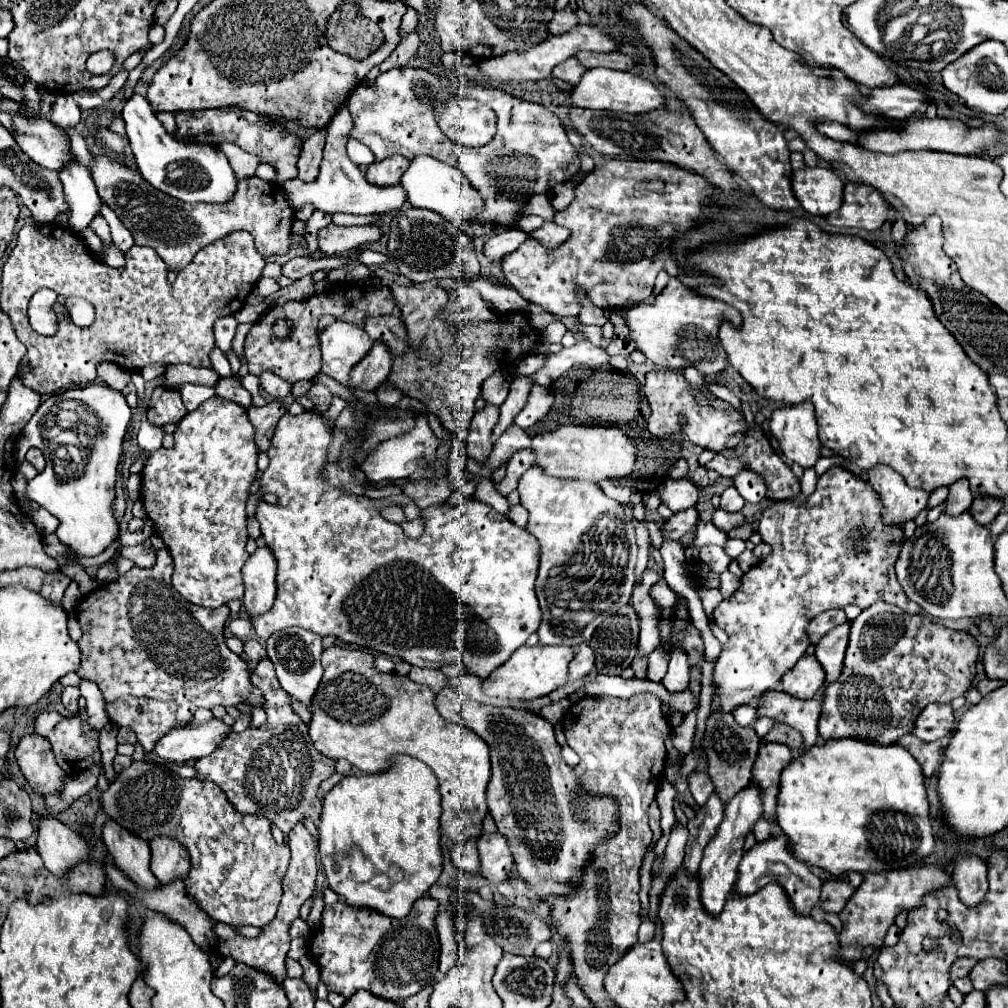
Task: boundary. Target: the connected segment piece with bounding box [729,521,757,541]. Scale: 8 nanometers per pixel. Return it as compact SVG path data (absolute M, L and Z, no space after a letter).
M749 521L749 523L745 523L745 525L741 525L741 527L735 527L731 533L729 533L729 537L733 537L733 539L743 539L743 541L747 541L753 533L757 531L757 527L755 527L755 521Z

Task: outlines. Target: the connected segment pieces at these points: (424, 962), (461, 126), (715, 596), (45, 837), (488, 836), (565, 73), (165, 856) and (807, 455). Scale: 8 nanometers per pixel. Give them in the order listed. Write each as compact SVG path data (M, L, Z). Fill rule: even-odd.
M423 897L413 905L411 913L405 919L389 919L385 915L377 915L375 911L353 909L347 907L345 901L337 901L335 905L325 907L321 925L315 929L315 935L311 939L311 959L317 961L323 983L329 987L329 991L335 991L347 999L359 989L367 989L377 997L399 1003L419 993L425 985L433 983L439 965L439 937L435 929L437 907L439 903L435 899L429 903L429 897Z
M449 95L449 99L439 105L435 109L437 115L437 123L441 127L441 131L451 137L453 141L457 141L463 147L479 147L485 145L493 139L495 135L495 123L497 119L493 109L475 99L467 99L467 97L457 97L457 95Z
M699 587L699 597L703 601L703 609L707 613L707 617L713 617L711 613L715 611L715 607L723 601L719 589L705 589L705 587Z
M49 815L39 821L37 851L43 865L59 877L89 857L89 845L85 845L85 839Z
M483 833L477 839L479 873L489 883L501 883L507 879L507 871L513 865L513 855L501 833Z
M567 59L565 63L559 63L555 69L553 69L553 77L559 77L559 79L563 79L563 81L569 81L569 83L573 83L573 85L577 85L579 83L579 79L581 79L581 75L585 73L585 71L589 71L587 67L581 67L581 63L577 63L577 59Z
M157 837L151 841L151 871L161 883L185 879L189 875L189 853L171 837Z
M811 403L775 409L771 417L771 433L779 441L783 453L803 469L813 467L821 457L821 441L817 417Z

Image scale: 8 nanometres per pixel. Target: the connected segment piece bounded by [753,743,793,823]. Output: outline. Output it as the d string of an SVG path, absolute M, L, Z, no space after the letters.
M761 743L757 761L753 767L753 781L761 789L761 801L765 815L771 817L775 823L775 807L777 807L777 793L779 793L779 775L785 765L793 759L791 749L781 743Z

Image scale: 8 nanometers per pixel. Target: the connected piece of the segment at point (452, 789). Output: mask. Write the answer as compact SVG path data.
M329 647L323 651L323 681L313 697L311 713L313 719L309 723L309 737L317 751L331 759L347 759L353 767L361 773L381 773L389 767L389 759L395 755L411 755L419 761L425 761L427 767L433 769L435 777L439 779L439 793L441 793L441 831L455 845L467 843L471 837L479 837L481 823L487 815L485 803L485 789L491 777L491 763L489 763L489 747L487 743L471 729L459 723L445 721L435 709L435 693L425 687L413 683L409 677L401 677L395 673L375 673L375 657L371 653L347 647Z

